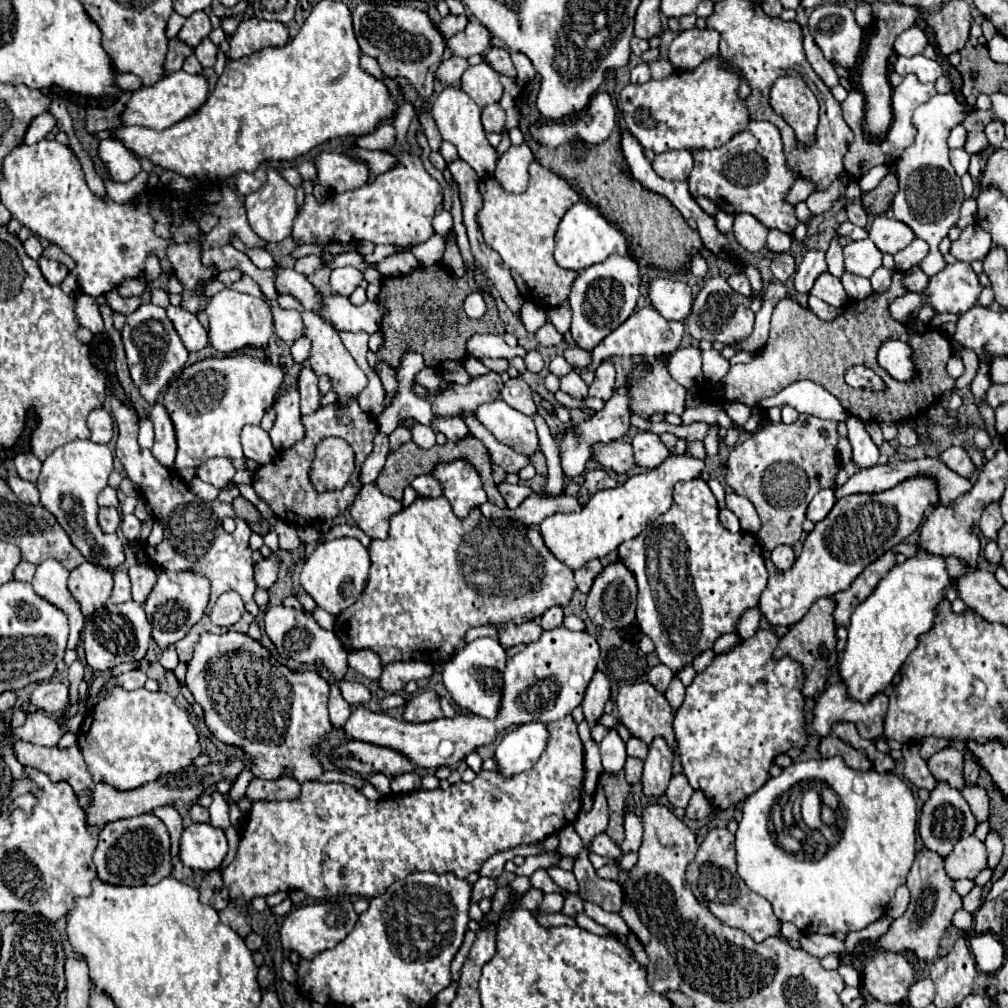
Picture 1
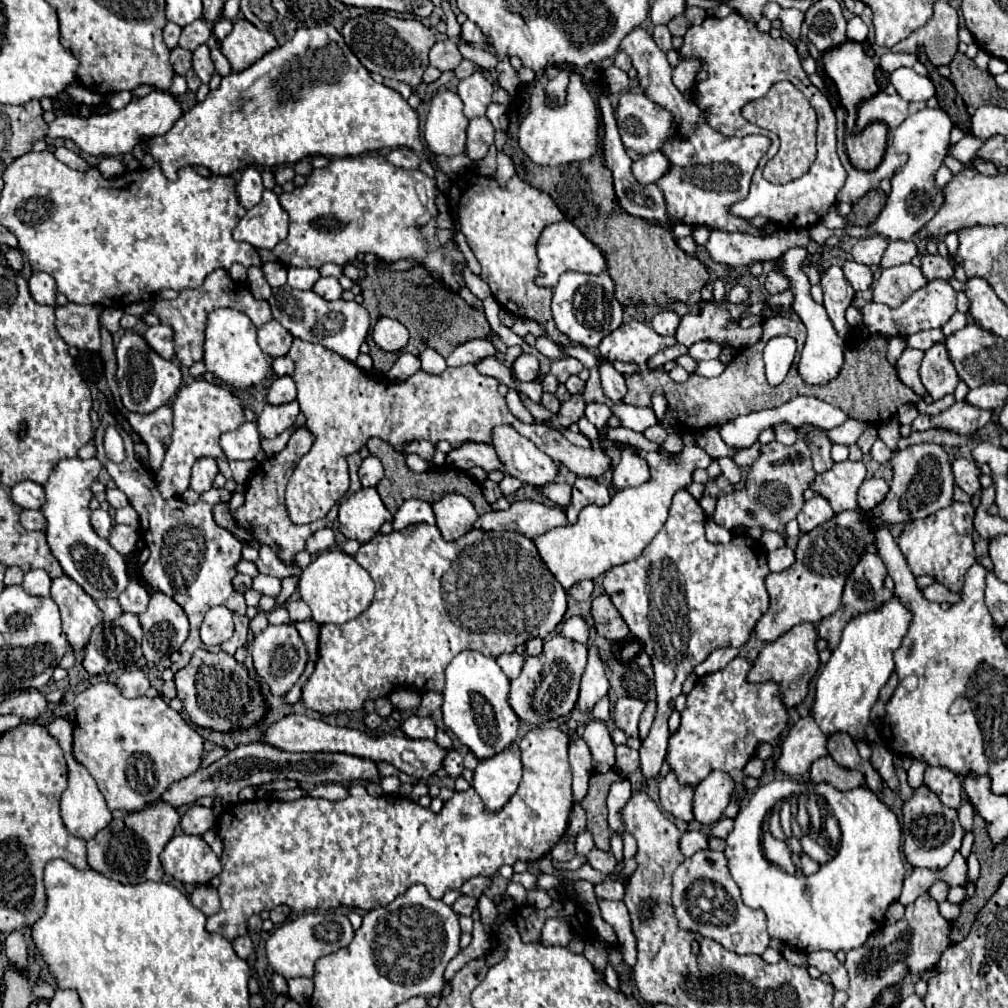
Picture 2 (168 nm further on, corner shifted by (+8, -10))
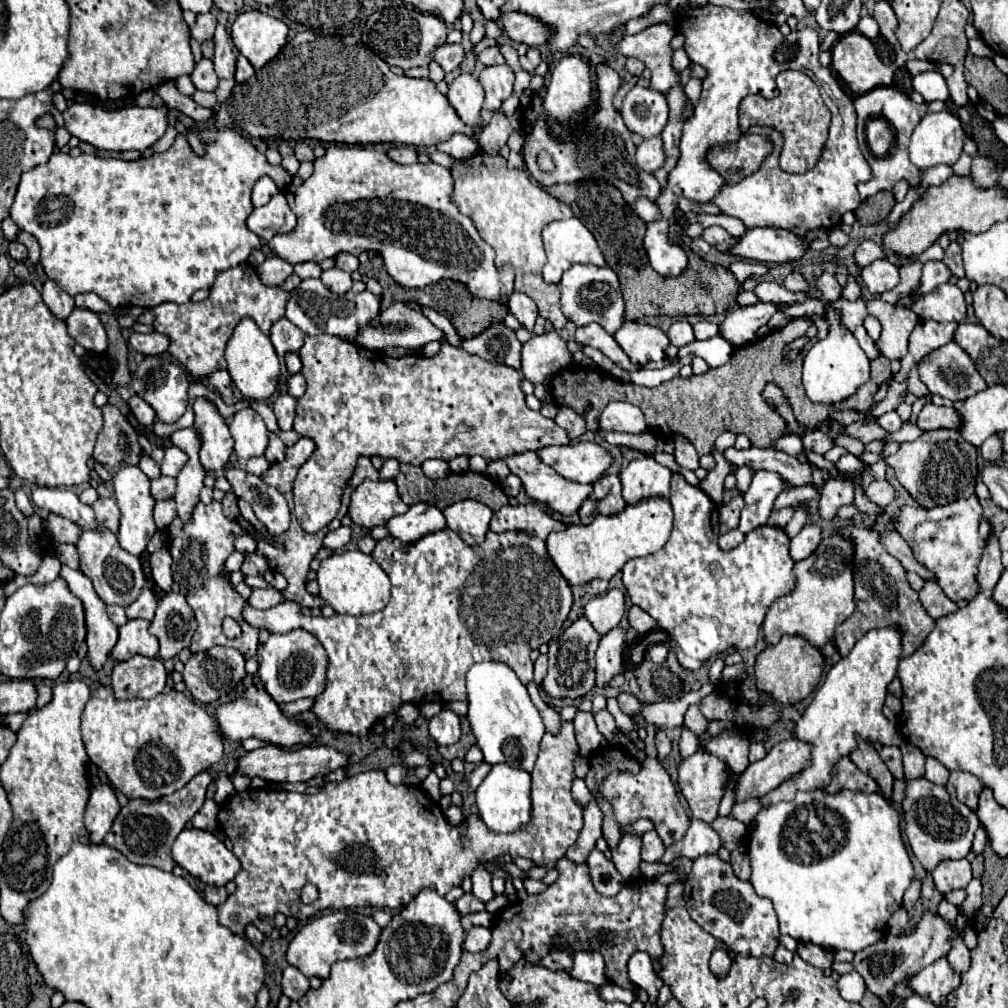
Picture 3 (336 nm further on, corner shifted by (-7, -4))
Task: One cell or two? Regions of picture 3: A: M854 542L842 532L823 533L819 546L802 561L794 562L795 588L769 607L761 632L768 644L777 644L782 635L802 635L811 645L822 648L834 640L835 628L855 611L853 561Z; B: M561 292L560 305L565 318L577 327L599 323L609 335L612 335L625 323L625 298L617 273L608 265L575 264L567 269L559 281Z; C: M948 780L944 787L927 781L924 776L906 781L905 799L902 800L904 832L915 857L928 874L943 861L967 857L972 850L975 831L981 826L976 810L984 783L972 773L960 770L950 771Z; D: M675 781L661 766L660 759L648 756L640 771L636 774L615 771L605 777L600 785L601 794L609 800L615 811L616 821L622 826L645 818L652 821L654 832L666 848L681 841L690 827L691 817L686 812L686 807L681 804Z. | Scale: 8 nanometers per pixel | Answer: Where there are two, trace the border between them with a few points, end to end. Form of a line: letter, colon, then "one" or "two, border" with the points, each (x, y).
A: one
B: one
C: two, border (945, 786), (953, 796), (975, 810)
D: one

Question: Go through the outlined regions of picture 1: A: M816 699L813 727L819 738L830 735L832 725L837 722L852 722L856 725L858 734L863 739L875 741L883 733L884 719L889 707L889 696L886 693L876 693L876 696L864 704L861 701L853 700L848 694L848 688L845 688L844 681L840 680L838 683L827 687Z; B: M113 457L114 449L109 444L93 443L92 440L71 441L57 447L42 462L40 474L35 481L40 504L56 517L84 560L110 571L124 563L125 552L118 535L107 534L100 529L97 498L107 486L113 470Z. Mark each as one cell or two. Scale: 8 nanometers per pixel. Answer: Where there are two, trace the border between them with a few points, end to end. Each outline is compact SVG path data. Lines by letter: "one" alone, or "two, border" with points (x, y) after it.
A: one
B: one

